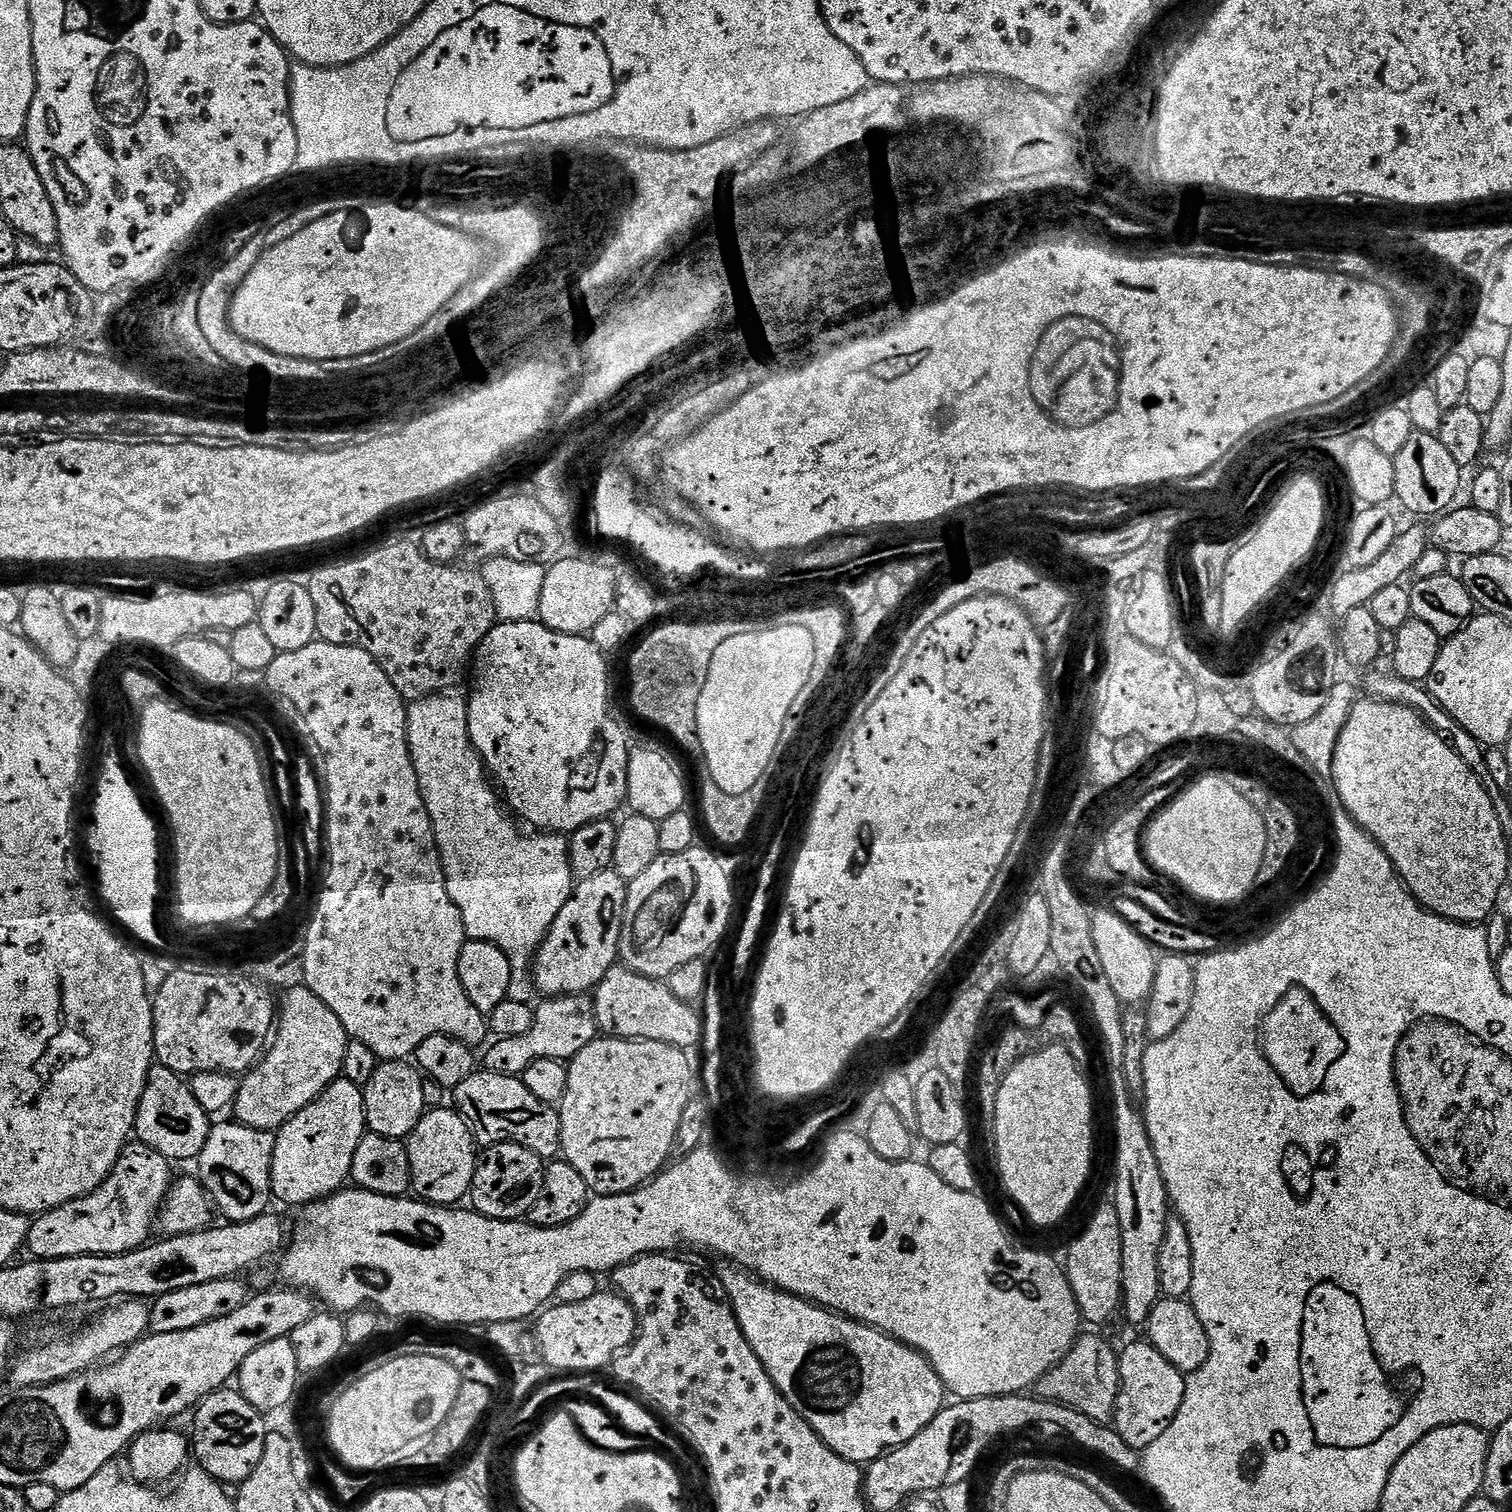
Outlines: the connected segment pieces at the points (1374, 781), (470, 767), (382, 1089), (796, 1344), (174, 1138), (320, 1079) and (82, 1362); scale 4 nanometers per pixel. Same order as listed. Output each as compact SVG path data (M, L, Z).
M1371 698L1363 699L1357 699L1353 703L1348 721L1342 726L1342 734L1338 738L1334 750L1330 778L1339 781L1340 792L1343 793L1344 800L1347 801L1352 812L1355 812L1359 817L1360 822L1368 825L1368 828L1375 832L1380 840L1383 840L1384 847L1388 848L1388 852L1392 853L1393 860L1399 864L1396 869L1397 874L1404 879L1412 897L1425 910L1438 914L1447 920L1453 920L1455 924L1483 925L1489 916L1497 911L1496 903L1500 900L1500 891L1503 890L1504 883L1508 880L1509 840L1502 822L1494 810L1494 802L1490 802L1490 794L1486 794L1486 786L1482 786L1482 782L1474 774L1474 770L1470 770L1470 766L1466 766L1466 762L1462 762L1462 758L1458 758L1458 754L1454 754L1454 750L1450 750L1450 746L1446 746L1443 738L1428 725L1428 721L1419 712L1401 704L1391 704Z
M456 694L423 696L421 700L413 700L408 704L408 749L440 851L446 890L450 898L454 898L458 914L462 914L465 937L490 942L498 946L506 958L510 958L512 977L508 999L529 1003L531 996L534 996L531 971L536 952L548 937L550 926L554 926L554 918L558 918L562 906L566 906L572 897L574 877L568 857L568 841L560 834L519 836L516 833L515 826L508 821L509 813L502 807L501 797L484 762L472 744L468 733L467 699L463 695L452 695Z
M386 1060L370 1077L370 1082L362 1085L364 1089L364 1122L368 1132L382 1138L404 1140L418 1126L426 1111L422 1098L425 1077L419 1068L408 1060Z
M724 1262L721 1265L720 1284L724 1287L722 1292L732 1305L732 1312L736 1315L736 1321L746 1338L746 1342L750 1342L754 1354L758 1354L762 1366L770 1374L774 1386L778 1386L778 1390L786 1398L786 1402L790 1402L790 1406L794 1406L794 1410L798 1410L798 1414L802 1414L802 1418L806 1418L806 1422L818 1433L822 1442L826 1442L826 1446L830 1446L830 1450L834 1450L842 1458L861 1466L867 1466L884 1455L885 1452L910 1442L910 1438L914 1438L914 1434L921 1432L946 1406L946 1399L944 1400L946 1389L942 1378L938 1378L934 1366L916 1348L906 1346L901 1340L896 1340L885 1332L879 1332L869 1324L851 1320L849 1316L841 1316L838 1312L831 1312L829 1308L812 1304L800 1296L773 1288L771 1284L765 1284L759 1276L753 1276L751 1272L747 1272L739 1264Z
M153 1066L146 1078L146 1090L138 1102L134 1136L139 1143L158 1150L169 1162L195 1161L210 1134L210 1113L198 1106L194 1094L188 1088L185 1077L169 1068Z
M306 986L287 989L283 996L284 1001L281 999L278 1004L274 1039L260 1061L243 1073L234 1105L235 1119L239 1123L267 1132L276 1132L283 1124L290 1122L290 1118L294 1118L298 1110L306 1110L310 1102L318 1099L335 1080L341 1079L344 1070L342 1061L346 1059L346 1046L350 1039L346 1026L338 1022L334 1010L330 1010L330 1006L326 1006L326 1002L322 1002L322 998L315 996Z
M128 1298L115 1306L105 1308L108 1309L101 1316L96 1316L89 1324L82 1325L80 1332L60 1332L57 1336L26 1349L21 1356L19 1353L10 1364L11 1383L14 1382L16 1388L37 1388L43 1384L53 1384L97 1367L113 1354L130 1348L136 1341L144 1339L149 1331L150 1308L147 1303L136 1298Z

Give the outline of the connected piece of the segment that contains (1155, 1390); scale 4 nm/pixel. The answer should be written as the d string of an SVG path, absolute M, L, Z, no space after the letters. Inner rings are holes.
M1128 1344L1119 1349L1120 1357L1120 1393L1116 1399L1116 1415L1114 1427L1116 1433L1126 1442L1126 1446L1137 1450L1149 1448L1162 1434L1166 1434L1166 1426L1174 1422L1178 1410L1182 1406L1182 1398L1186 1394L1185 1373L1180 1372L1153 1344Z

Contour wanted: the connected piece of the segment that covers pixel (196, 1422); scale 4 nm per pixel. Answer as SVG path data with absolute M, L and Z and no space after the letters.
M232 1386L219 1388L205 1396L194 1409L190 1448L194 1453L195 1463L206 1474L225 1486L239 1486L262 1462L266 1438L270 1431L265 1413L259 1412L239 1390Z

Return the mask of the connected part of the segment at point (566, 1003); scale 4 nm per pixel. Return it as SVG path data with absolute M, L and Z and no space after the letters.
M587 995L578 996L554 996L541 999L541 1004L535 1005L533 1014L533 1025L526 1034L521 1037L510 1037L508 1039L497 1039L487 1045L488 1053L482 1056L482 1064L487 1071L503 1072L510 1076L520 1076L536 1060L559 1060L567 1062L573 1060L578 1050L586 1050L590 1042L598 1038L598 1025L596 1022L596 1010L593 1001Z

